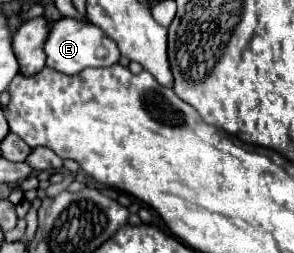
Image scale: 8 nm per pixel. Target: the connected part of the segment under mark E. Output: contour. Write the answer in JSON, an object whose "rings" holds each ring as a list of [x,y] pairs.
{"rings":[[[63,18],[51,26],[49,38],[45,42],[45,54],[47,54],[47,66],[63,74],[77,74],[89,66],[93,68],[113,66],[119,62],[121,56],[117,44],[101,28],[97,28],[87,20],[83,22],[77,18]]]}

